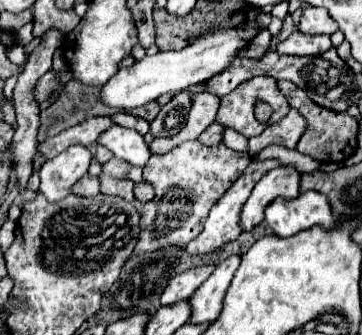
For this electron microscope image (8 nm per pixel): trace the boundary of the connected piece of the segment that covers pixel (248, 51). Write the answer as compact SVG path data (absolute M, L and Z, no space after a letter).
M263 29L263 31L259 31L259 33L251 39L251 43L245 45L239 53L241 53L243 57L261 57L263 53L267 53L269 41L271 41L271 33L269 33L267 29Z

